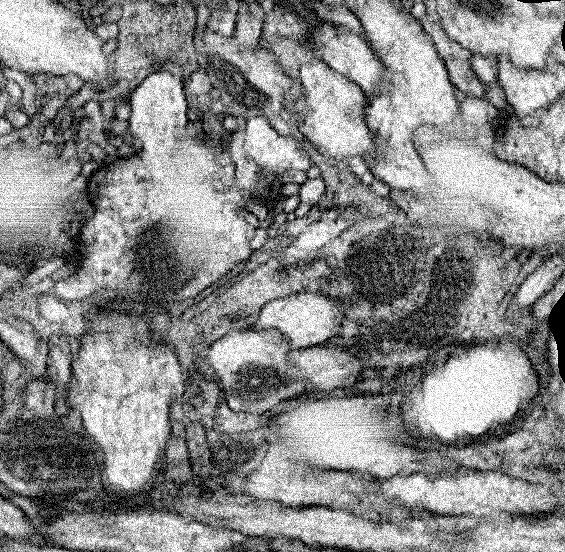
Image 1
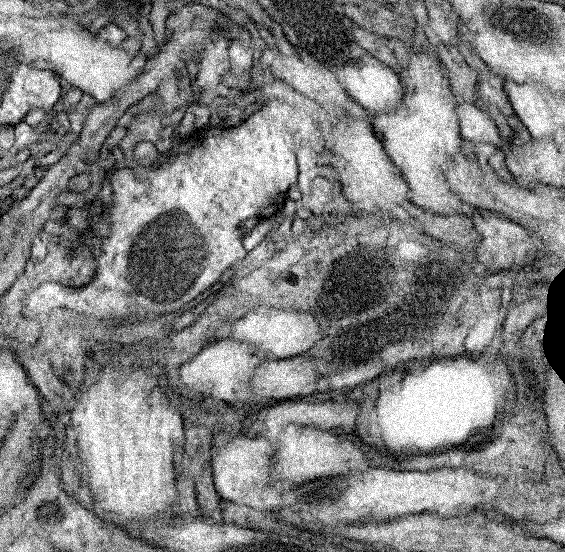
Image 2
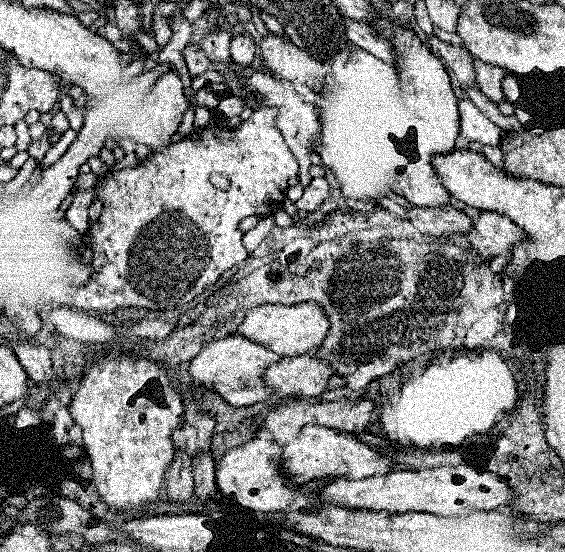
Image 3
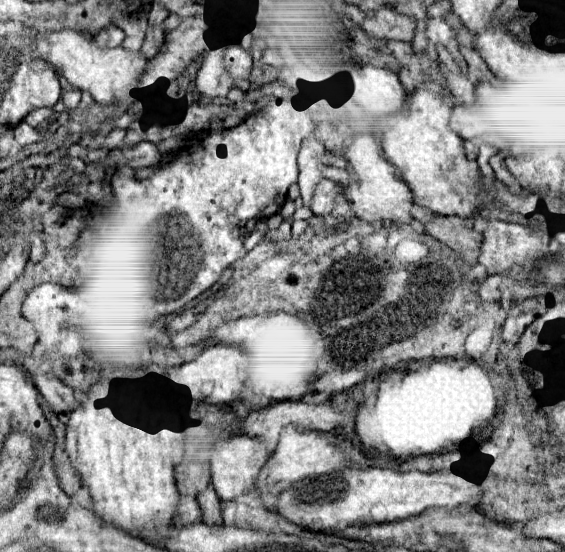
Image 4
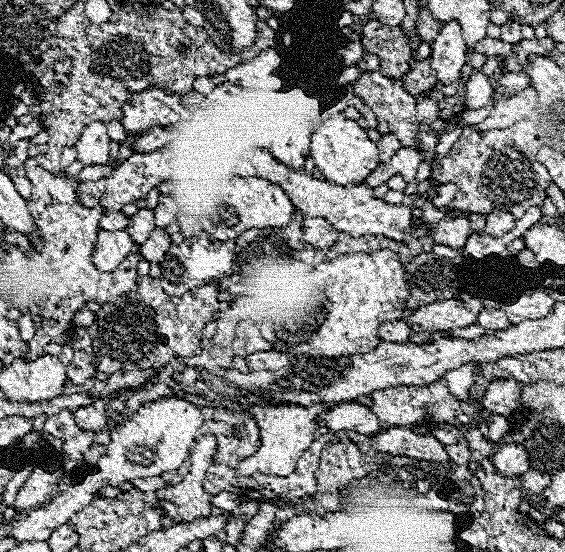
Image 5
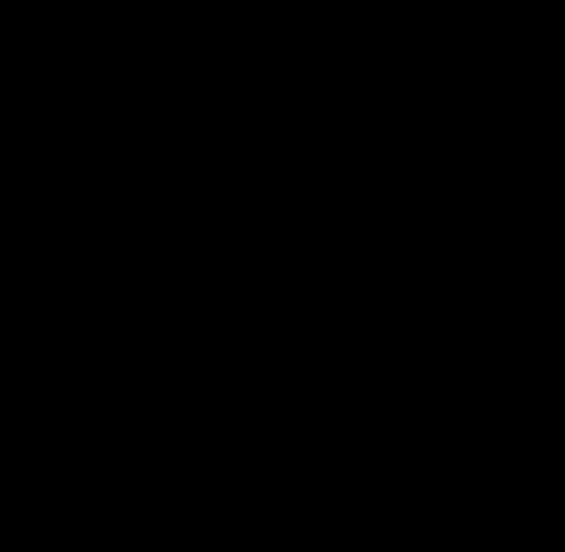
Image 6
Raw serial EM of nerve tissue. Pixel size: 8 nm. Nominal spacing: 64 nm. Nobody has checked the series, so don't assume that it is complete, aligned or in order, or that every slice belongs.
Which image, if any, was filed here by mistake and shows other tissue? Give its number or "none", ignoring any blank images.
5

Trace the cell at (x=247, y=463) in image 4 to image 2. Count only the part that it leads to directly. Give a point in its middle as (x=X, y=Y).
(x=242, y=474)

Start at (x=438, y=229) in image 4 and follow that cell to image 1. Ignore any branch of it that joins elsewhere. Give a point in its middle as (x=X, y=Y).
(x=418, y=208)

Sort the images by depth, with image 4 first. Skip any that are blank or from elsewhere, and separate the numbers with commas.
4, 2, 3, 1

